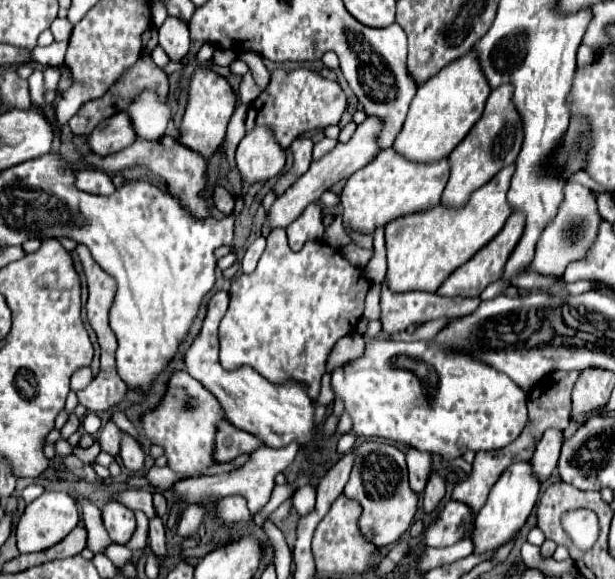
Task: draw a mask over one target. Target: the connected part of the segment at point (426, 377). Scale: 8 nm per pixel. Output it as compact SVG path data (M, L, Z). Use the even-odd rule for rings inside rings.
M373 339L365 353L353 365L341 365L331 373L331 387L343 401L345 413L353 421L353 433L361 437L383 437L413 445L421 451L439 453L445 459L457 459L465 451L493 451L519 437L527 423L527 393L493 367L461 353L445 353L429 341L387 341Z

